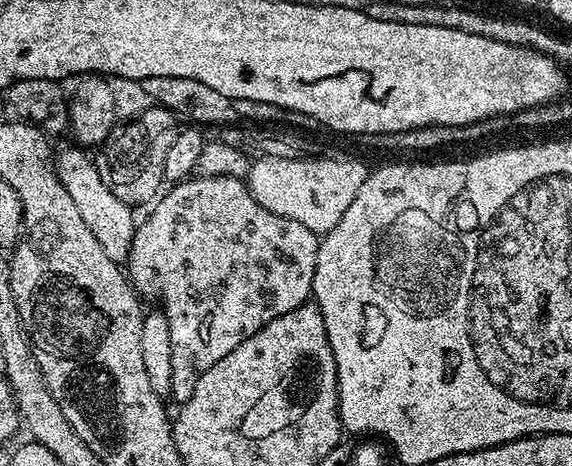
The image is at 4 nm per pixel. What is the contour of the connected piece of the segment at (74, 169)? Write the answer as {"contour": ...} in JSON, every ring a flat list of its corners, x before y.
{"contour":[[73,147,55,153,54,163,58,178,62,186,66,186,76,209,82,213,86,226,90,226,90,234,98,238,98,246,102,246,102,250,106,250,106,255,112,260,127,261,128,247,132,245,138,223,137,217,132,217,133,205,122,202,122,198,114,198,114,190,110,190,110,186,104,184,98,174,95,159,91,155,88,157,89,153,83,147]]}

